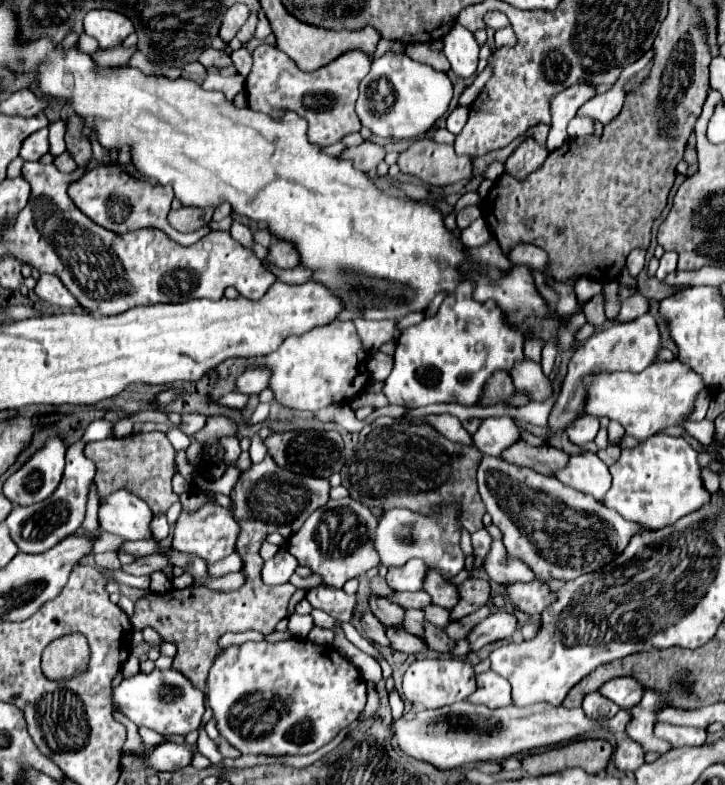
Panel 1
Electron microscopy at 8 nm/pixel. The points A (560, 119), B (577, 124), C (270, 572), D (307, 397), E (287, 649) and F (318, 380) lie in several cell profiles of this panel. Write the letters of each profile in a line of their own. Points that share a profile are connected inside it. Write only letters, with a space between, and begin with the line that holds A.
A
B
C
D F
E

